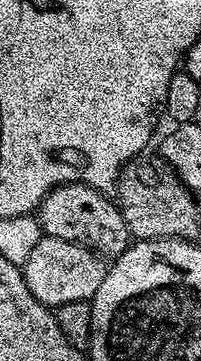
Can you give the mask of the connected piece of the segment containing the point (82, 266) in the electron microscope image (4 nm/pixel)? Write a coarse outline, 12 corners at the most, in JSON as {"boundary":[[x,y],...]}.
{"boundary":[[41,235],[22,271],[55,310],[91,301],[106,264],[86,246]]}

